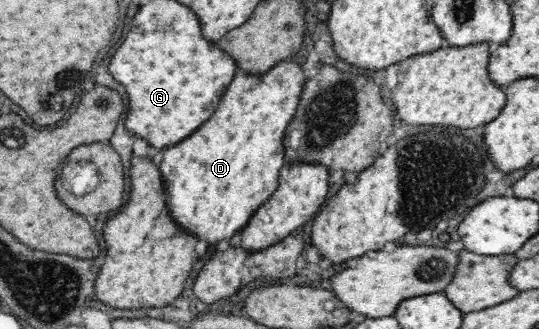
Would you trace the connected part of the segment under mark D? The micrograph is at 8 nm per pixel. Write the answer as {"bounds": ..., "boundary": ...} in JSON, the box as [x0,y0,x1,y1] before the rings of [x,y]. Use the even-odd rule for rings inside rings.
{"bounds":[159,56,306,247],"boundary":[[[300,56],[284,58],[264,75],[248,75],[238,70],[214,116],[192,136],[164,150],[159,169],[171,217],[176,225],[196,234],[208,247],[238,234],[248,225],[252,214],[275,193],[280,171],[286,163],[284,132],[295,115],[306,82],[301,62]]]}

